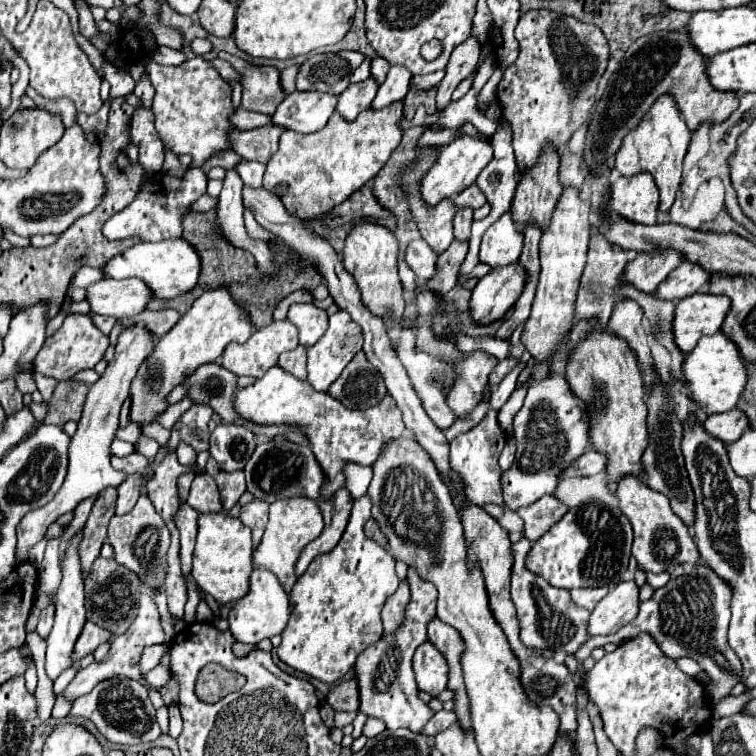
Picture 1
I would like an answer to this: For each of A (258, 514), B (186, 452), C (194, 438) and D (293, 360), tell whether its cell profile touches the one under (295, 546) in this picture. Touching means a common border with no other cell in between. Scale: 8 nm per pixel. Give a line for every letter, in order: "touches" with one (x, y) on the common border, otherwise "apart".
A: touches (265, 527)
B: apart
C: apart
D: apart

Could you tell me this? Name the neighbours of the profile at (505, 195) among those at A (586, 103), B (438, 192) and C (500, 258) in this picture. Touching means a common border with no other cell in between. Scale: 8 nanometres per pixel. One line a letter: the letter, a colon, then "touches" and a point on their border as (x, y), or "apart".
A: touches (511, 146)
B: touches (488, 162)
C: touches (485, 231)

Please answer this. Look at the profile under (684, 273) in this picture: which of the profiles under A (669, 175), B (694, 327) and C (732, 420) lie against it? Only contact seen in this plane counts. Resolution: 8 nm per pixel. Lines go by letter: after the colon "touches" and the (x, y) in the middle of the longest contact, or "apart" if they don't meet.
A: apart
B: touches (689, 295)
C: apart

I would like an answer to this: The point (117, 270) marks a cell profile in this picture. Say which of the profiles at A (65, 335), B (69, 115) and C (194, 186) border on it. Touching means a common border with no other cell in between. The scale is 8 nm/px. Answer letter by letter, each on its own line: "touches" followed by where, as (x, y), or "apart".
A: apart
B: apart
C: touches (160, 240)

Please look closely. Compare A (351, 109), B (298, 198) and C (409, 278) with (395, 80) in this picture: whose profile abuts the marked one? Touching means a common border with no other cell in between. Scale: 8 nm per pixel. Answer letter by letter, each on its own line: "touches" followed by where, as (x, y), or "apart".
A: touches (374, 96)
B: touches (385, 106)
C: apart

